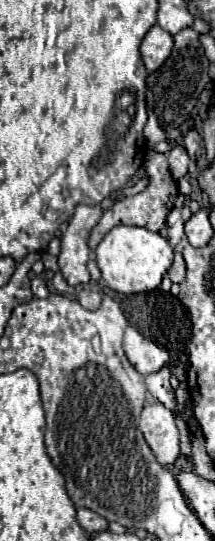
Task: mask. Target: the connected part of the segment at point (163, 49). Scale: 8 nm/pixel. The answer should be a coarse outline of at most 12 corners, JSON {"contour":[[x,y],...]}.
{"contour":[[155,24],[141,42],[147,72],[173,50],[173,36]]}

